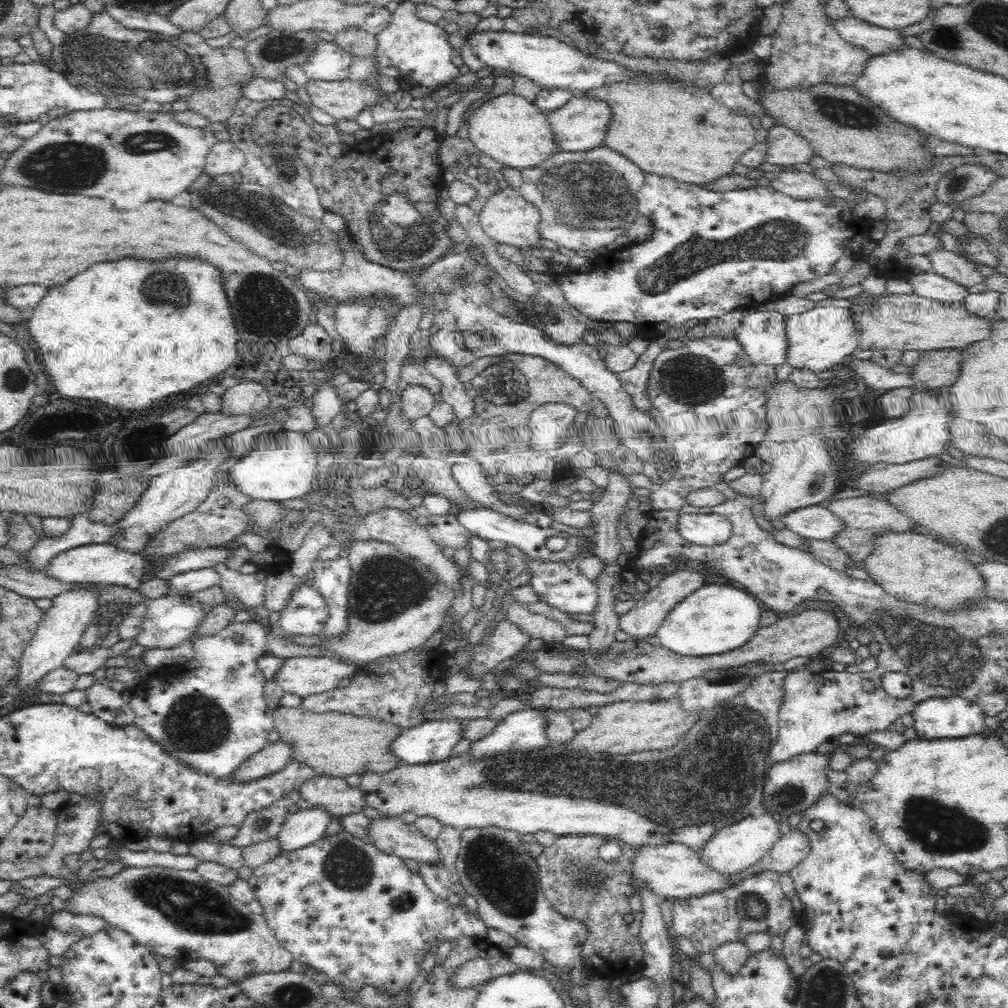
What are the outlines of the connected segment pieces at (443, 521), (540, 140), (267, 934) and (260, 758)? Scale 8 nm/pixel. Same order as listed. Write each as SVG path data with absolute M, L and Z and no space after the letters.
M454 512L444 516L430 515L426 530L434 543L446 554L449 548L456 550L466 546L472 536L468 529L460 526Z
M502 92L478 107L470 116L468 123L468 139L484 154L496 162L502 162L507 168L518 171L534 168L560 149L554 141L546 113L533 102L513 92Z
M126 866L122 871L111 877L100 877L86 883L77 891L74 891L72 898L65 900L64 904L66 905L65 910L72 914L94 915L104 919L106 923L113 926L113 928L118 928L128 933L136 943L141 943L142 945L149 947L153 954L160 954L160 956L166 958L176 958L181 963L189 960L210 960L210 962L214 963L218 974L226 976L232 983L239 983L241 980L257 974L286 971L290 966L290 962L293 960L292 955L281 945L281 942L278 942L274 931L269 928L264 917L258 914L252 914L248 905L242 904L239 900L236 900L229 893L229 885L222 886L214 882L208 882L207 880L204 880L195 869L174 870L173 868L164 868L163 866L147 866L144 868Z
M278 740L252 754L231 776L234 781L248 784L279 772L291 761L291 744Z

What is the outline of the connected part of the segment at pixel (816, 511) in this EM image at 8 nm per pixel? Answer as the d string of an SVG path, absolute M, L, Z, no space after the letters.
M823 504L790 511L779 520L786 529L804 539L833 542L834 535L843 529L843 522Z

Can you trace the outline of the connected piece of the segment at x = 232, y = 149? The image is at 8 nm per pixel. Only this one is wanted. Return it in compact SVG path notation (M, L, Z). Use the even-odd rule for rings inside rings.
M217 142L210 150L205 161L204 173L215 182L215 178L224 175L234 175L246 162L244 154L231 142Z

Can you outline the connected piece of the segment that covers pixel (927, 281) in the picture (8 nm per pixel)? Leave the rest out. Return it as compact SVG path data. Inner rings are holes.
M934 272L907 277L915 295L944 302L959 302L968 294L968 288L956 284Z

